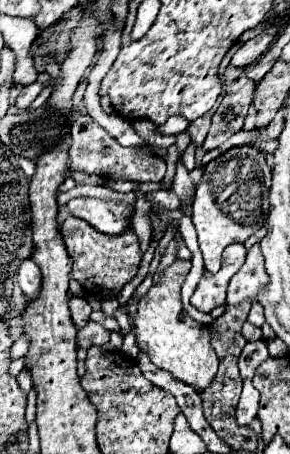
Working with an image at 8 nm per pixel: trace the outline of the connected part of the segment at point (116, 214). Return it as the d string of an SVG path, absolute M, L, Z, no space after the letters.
M75 197L67 203L67 209L71 211L73 217L85 219L97 231L109 235L119 235L129 225L131 217L131 209L125 203L101 201L91 197Z

